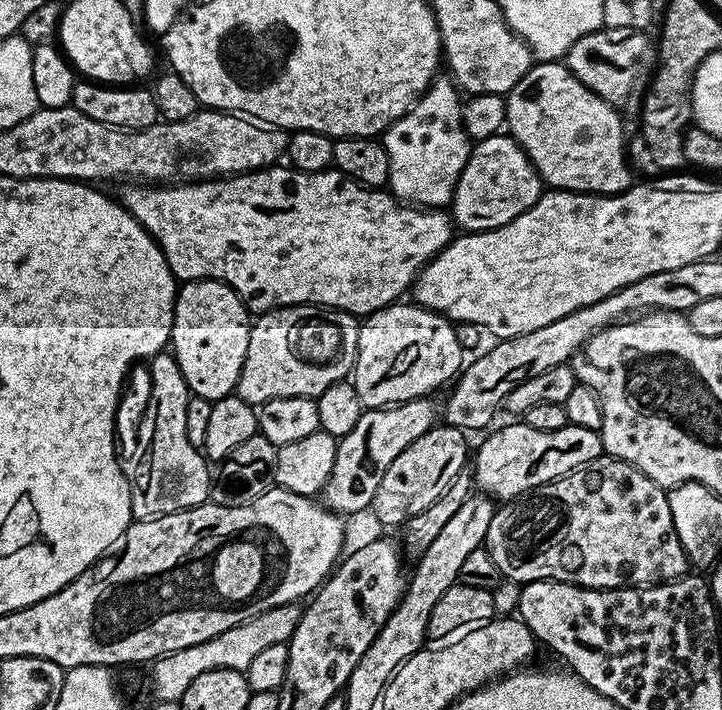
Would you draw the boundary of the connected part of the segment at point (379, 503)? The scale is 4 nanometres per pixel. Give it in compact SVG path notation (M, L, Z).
M434 426L422 438L410 442L394 462L390 462L390 470L382 474L382 483L378 486L378 494L374 494L371 515L374 514L384 524L403 525L414 514L422 514L439 496L454 482L458 473L465 471L470 460L468 440L459 428Z

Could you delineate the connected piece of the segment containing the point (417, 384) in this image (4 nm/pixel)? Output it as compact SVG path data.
M404 303L369 312L360 324L354 383L365 409L387 408L427 397L432 394L428 392L447 385L465 363L466 353L458 342L453 321L415 303Z

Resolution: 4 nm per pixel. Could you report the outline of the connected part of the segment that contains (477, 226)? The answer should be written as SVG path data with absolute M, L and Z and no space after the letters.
M497 134L475 141L469 151L468 161L452 195L450 215L455 227L465 233L494 230L530 210L541 194L541 178L522 146L511 135Z

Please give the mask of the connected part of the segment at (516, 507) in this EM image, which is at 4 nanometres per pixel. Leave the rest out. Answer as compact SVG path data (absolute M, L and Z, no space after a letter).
M607 454L599 456L594 462L584 464L573 472L567 472L552 480L549 484L538 486L532 492L501 503L493 511L488 527L488 538L486 541L488 553L494 558L501 577L517 580L517 585L523 586L535 580L560 580L563 584L578 584L582 588L627 588L629 586L647 586L649 584L662 584L679 580L681 576L689 571L688 556L682 550L678 542L678 534L674 530L674 518L670 518L670 502L665 489L658 487L646 474L639 472L632 464L624 460L615 460Z

